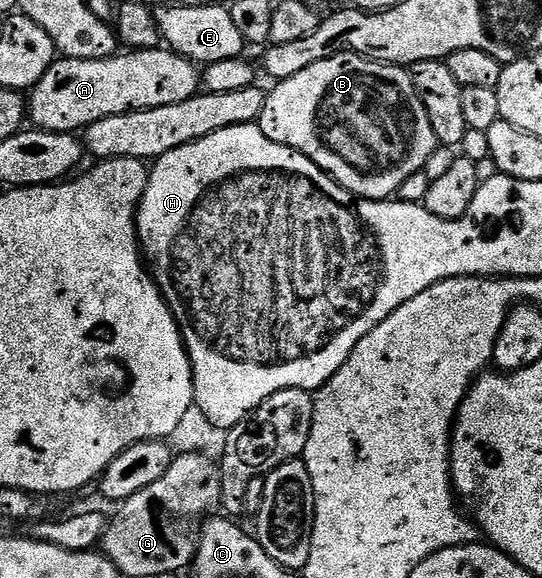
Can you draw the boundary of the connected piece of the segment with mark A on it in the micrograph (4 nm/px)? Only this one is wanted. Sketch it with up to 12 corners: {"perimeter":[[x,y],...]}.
{"perimeter":[[171,49],[57,58],[31,88],[31,126],[76,133],[201,90]]}

